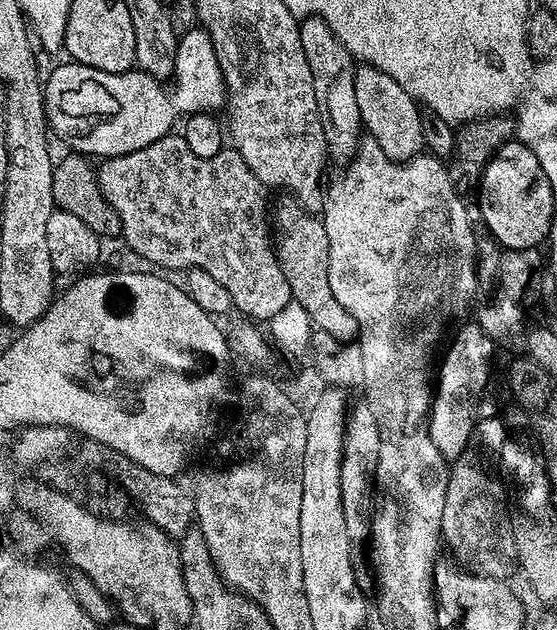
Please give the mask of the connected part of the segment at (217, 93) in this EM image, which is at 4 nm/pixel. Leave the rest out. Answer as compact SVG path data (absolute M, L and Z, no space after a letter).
M193 26L185 33L181 33L178 49L176 50L176 62L174 63L174 74L172 77L172 83L170 92L165 88L163 81L156 76L149 76L147 72L141 70L131 70L128 72L105 72L104 70L96 70L92 66L84 66L83 64L76 64L73 62L65 62L49 77L48 75L44 80L44 91L46 93L46 122L49 131L53 133L55 137L59 136L64 143L67 144L67 149L73 150L75 153L89 156L91 158L109 158L111 156L119 156L120 154L132 154L132 150L140 150L144 146L148 146L152 142L156 142L162 136L167 135L171 131L170 128L174 124L174 119L185 118L192 112L209 112L211 114L217 113L218 107L223 107L226 104L226 83L222 77L222 71L220 70L220 62L216 58L216 50L212 46L212 38L206 33L206 29L201 26Z

